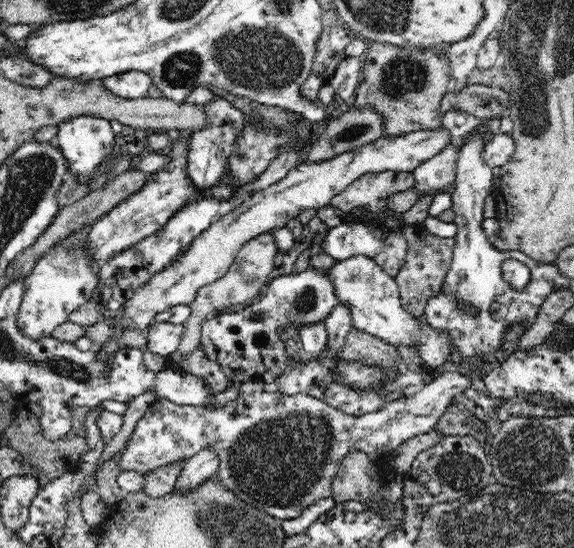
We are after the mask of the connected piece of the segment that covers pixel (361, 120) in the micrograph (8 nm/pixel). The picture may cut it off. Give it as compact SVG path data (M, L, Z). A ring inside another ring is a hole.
M354 105L340 116L331 113L325 132L318 138L318 142L311 146L308 154L309 159L306 158L305 162L324 162L324 160L334 158L336 155L358 148L360 145L371 143L385 136L383 134L384 127L385 120L383 120L383 116L380 116L371 108L357 108Z

